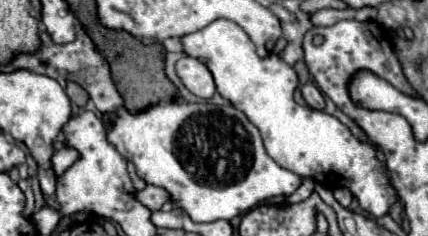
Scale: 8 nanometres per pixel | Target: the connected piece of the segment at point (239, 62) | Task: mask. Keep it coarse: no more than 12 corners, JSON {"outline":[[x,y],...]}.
{"outline":[[216,19],[180,41],[280,167],[360,209],[398,193],[378,147],[294,101],[298,76]]}

